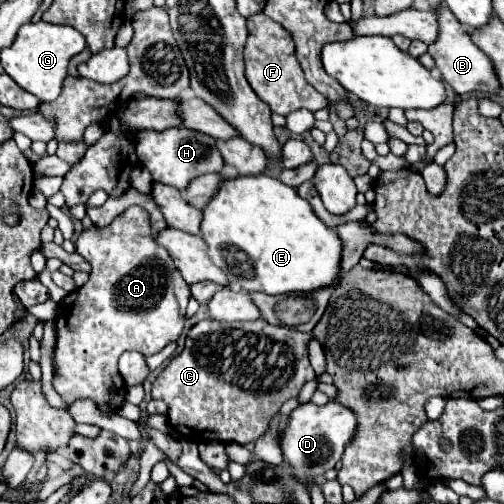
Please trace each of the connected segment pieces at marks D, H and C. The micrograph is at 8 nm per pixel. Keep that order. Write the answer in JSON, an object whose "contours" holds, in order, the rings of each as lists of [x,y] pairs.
{"contours":[[[[330,400],[324,406],[316,406],[312,402],[300,404],[296,410],[290,412],[288,424],[282,430],[280,436],[280,448],[284,462],[292,468],[294,478],[300,478],[300,482],[306,482],[308,486],[312,482],[322,484],[324,474],[336,466],[340,460],[346,442],[352,438],[356,430],[356,416],[346,406]]],[[[168,128],[162,132],[140,130],[136,134],[136,156],[150,170],[156,182],[184,190],[188,182],[200,174],[220,172],[224,162],[216,150],[216,140],[212,136],[188,130],[188,128]]],[[[202,320],[190,328],[184,350],[178,356],[174,356],[170,364],[154,380],[152,398],[166,402],[170,426],[188,440],[202,442],[208,438],[216,438],[220,442],[238,444],[256,442],[264,434],[272,414],[276,414],[286,400],[296,396],[304,382],[314,380],[316,374],[308,362],[306,352],[306,344],[310,338],[310,334],[302,334],[286,326],[272,326],[266,320]]]]}

